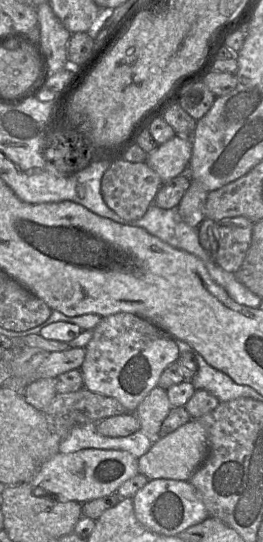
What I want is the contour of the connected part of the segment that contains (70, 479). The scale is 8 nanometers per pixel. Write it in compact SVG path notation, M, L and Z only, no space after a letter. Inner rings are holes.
M83 449L54 455L44 462L29 482L32 489L40 488L57 496L60 502L86 503L116 493L128 479L139 474L138 459L122 450Z

